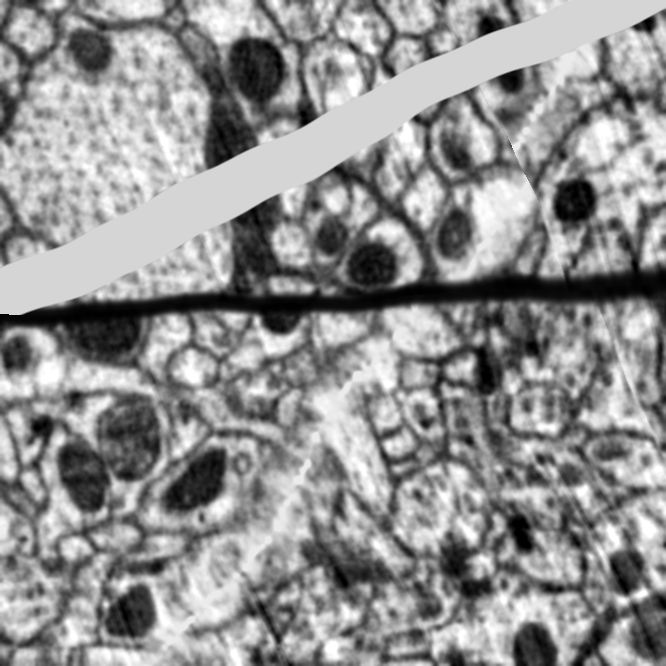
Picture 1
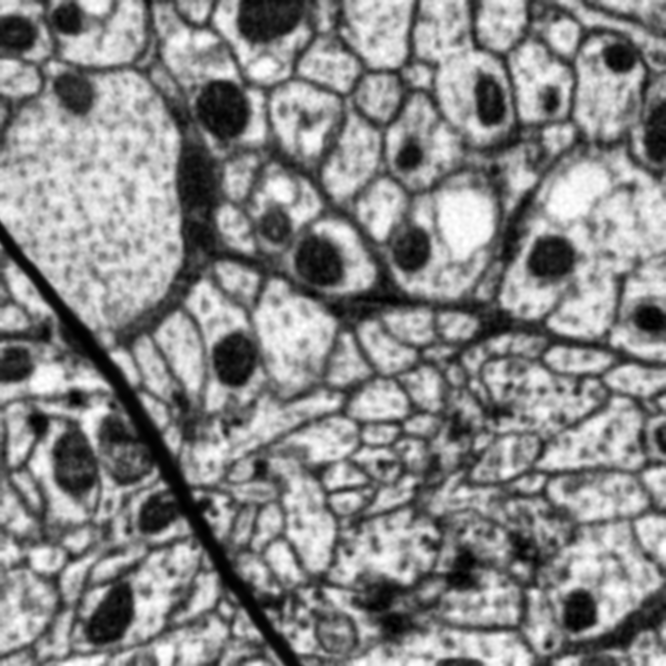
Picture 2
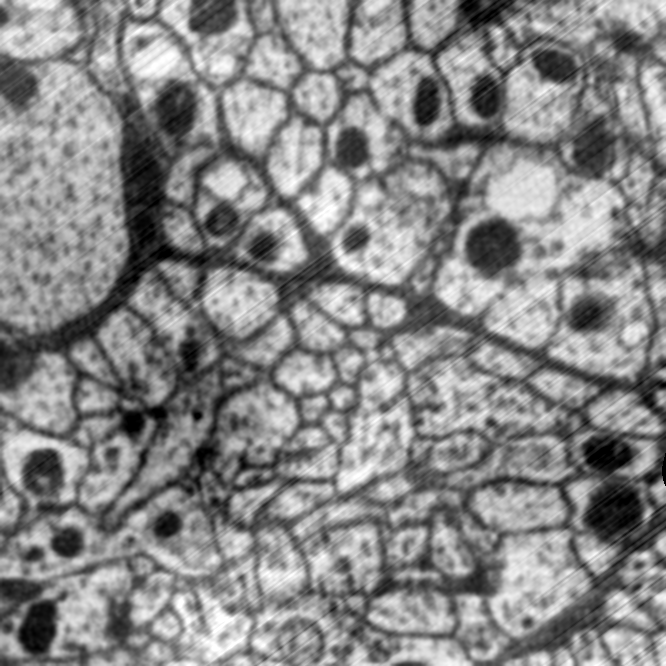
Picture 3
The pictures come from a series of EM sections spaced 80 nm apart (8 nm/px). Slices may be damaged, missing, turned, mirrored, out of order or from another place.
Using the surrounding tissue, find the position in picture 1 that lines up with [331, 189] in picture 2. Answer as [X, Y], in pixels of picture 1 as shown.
[379, 193]

